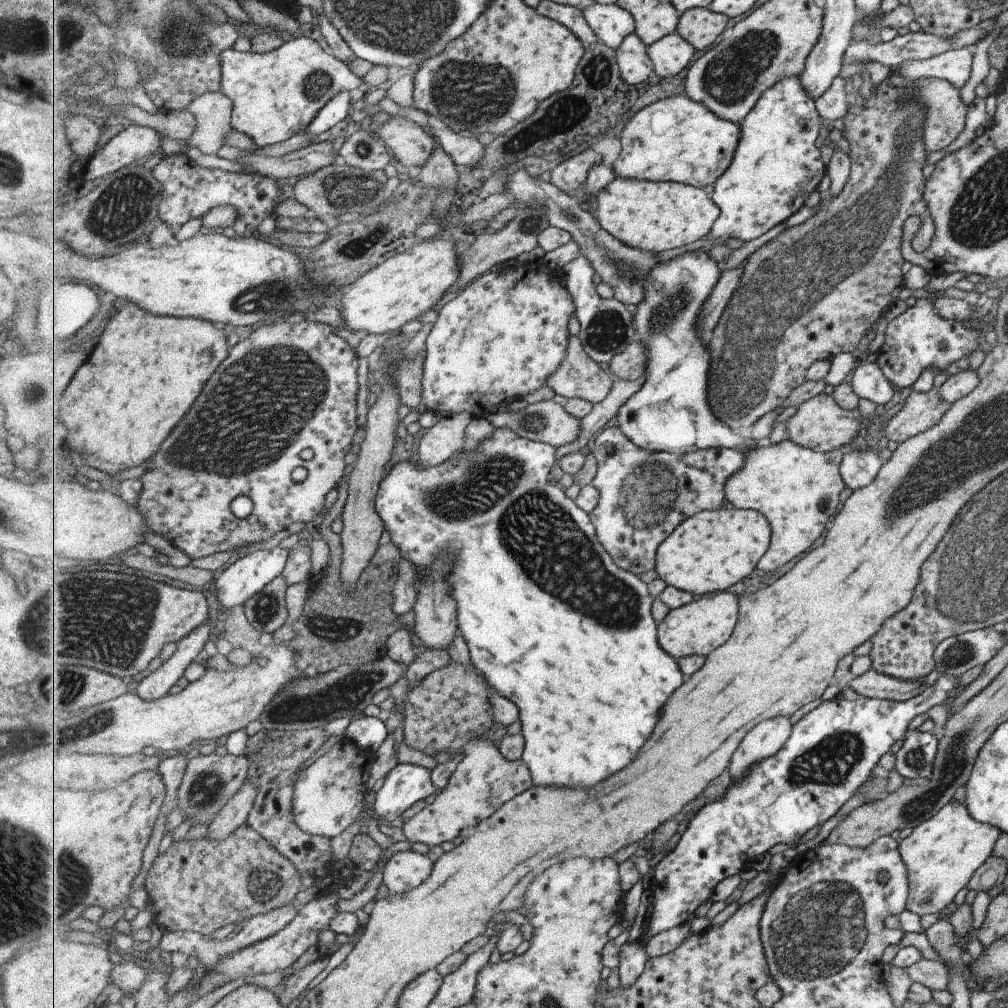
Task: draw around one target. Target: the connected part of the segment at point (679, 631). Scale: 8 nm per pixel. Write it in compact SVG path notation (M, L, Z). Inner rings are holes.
M731 592L699 597L698 600L677 609L671 609L667 616L658 624L658 640L663 649L673 658L683 656L707 656L715 648L723 646L739 618L739 600Z

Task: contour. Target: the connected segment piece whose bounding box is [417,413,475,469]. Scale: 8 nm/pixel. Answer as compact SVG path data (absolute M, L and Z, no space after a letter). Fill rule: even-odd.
M451 413L441 416L440 422L419 442L417 461L421 469L437 467L449 461L465 447L464 431L474 420L469 413Z

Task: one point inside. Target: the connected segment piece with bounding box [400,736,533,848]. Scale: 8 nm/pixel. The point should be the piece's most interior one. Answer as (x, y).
(484, 781)

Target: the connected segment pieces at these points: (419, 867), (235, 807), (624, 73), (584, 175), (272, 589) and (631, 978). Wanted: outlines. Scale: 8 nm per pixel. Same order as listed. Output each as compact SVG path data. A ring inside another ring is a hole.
M412 850L395 853L387 861L384 869L384 884L388 888L388 893L415 890L431 876L434 864L429 856Z
M247 780L209 824L209 836L216 841L223 841L231 836L237 828L246 825L258 795L258 786Z
M633 34L623 42L616 51L619 58L620 74L625 82L637 86L654 72L654 63L651 61L649 48L637 34Z
M590 148L558 165L546 175L546 178L563 193L578 197L585 187L591 168L600 161L602 157Z
M280 575L258 594L247 600L242 610L255 630L260 633L275 634L287 623L287 618L289 618L289 608L287 608L287 598L285 598L287 588L289 588L287 580Z
M634 940L631 944L623 944L620 952L620 964L618 967L620 986L623 989L633 987L643 975L648 959L648 952L639 942Z

